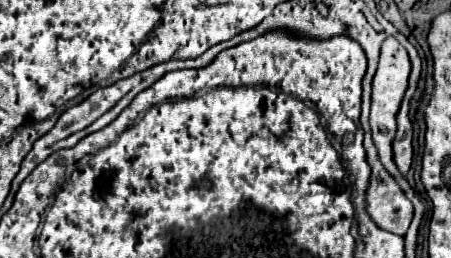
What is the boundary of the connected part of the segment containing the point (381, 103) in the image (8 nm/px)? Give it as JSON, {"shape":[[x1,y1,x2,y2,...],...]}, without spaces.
{"shape":[[388,37,384,43,382,43,382,51,380,51,380,63,378,63,378,71,374,75,374,81,372,81,372,111,370,111,370,125,372,125,372,137,374,137,374,143,378,147,378,153,380,153,380,159,384,163,384,167,390,171,390,175,398,181,398,185,402,187,402,191,406,193,406,197,414,203,414,221,410,227,414,227,414,231,418,231,420,227,420,221,422,221,422,215,424,215,424,203,420,201,420,197,416,195,416,191,410,187,410,183,406,181,406,177,398,171,396,163,394,163,394,131,398,129,398,123,396,123,396,115,398,115,398,107,404,99,404,93,408,89,408,77,410,77,410,59,408,59,408,53,406,49,394,39,394,37]]}

